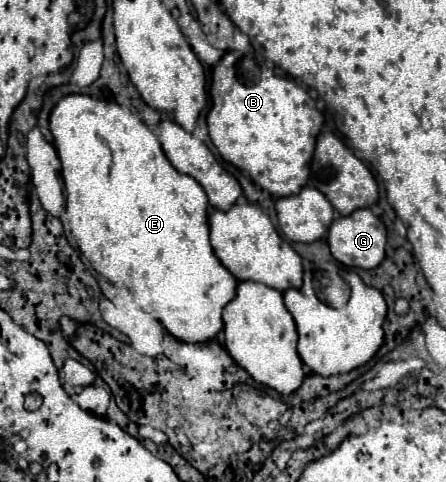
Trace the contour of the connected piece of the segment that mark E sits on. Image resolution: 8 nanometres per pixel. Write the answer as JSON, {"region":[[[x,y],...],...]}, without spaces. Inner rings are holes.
{"region":[[[70,93],[56,103],[48,121],[62,163],[60,173],[66,187],[70,233],[82,255],[100,275],[129,288],[127,305],[141,307],[144,303],[154,315],[164,315],[154,319],[162,327],[162,333],[166,327],[180,341],[214,339],[222,329],[222,307],[234,297],[238,279],[218,261],[210,247],[208,199],[202,185],[194,177],[176,171],[164,157],[156,135],[116,101]]]}

